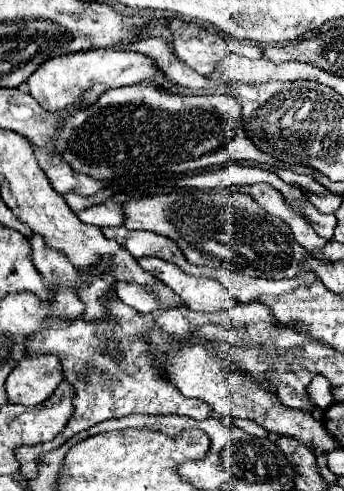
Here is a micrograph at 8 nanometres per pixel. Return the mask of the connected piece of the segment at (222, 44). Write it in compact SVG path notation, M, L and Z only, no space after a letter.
M178 18L164 20L172 38L176 54L198 74L210 74L218 68L218 62L230 52L230 40L220 34L210 34L200 30L192 22L182 22Z

